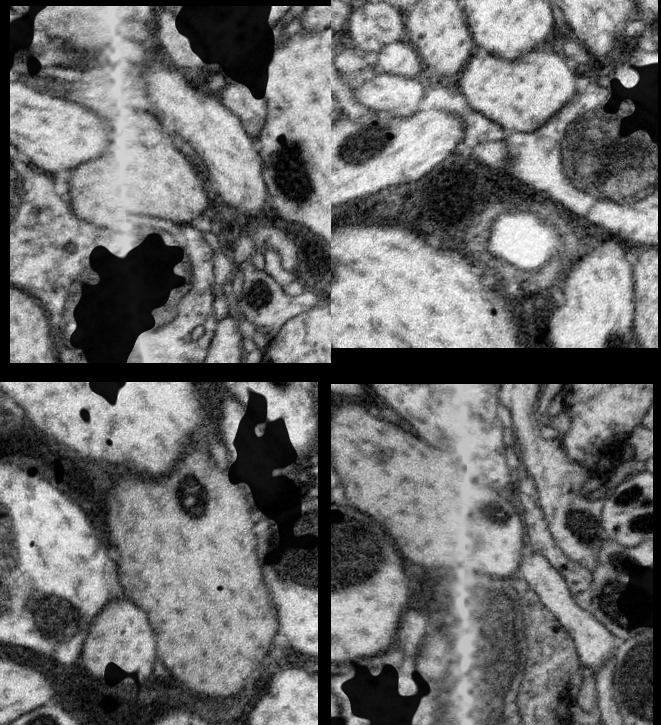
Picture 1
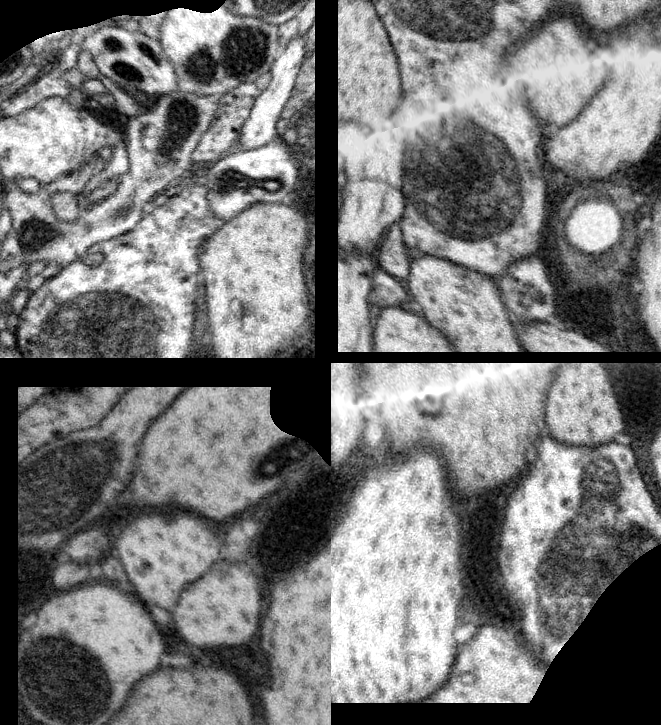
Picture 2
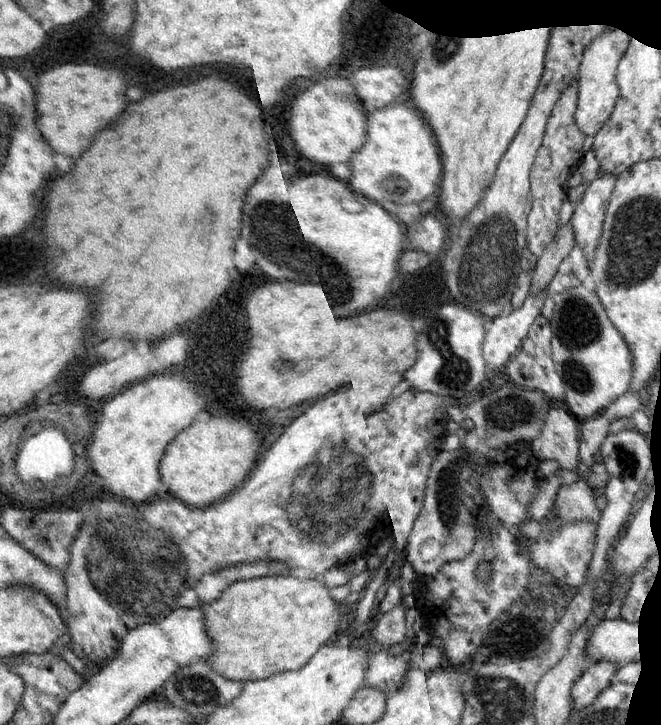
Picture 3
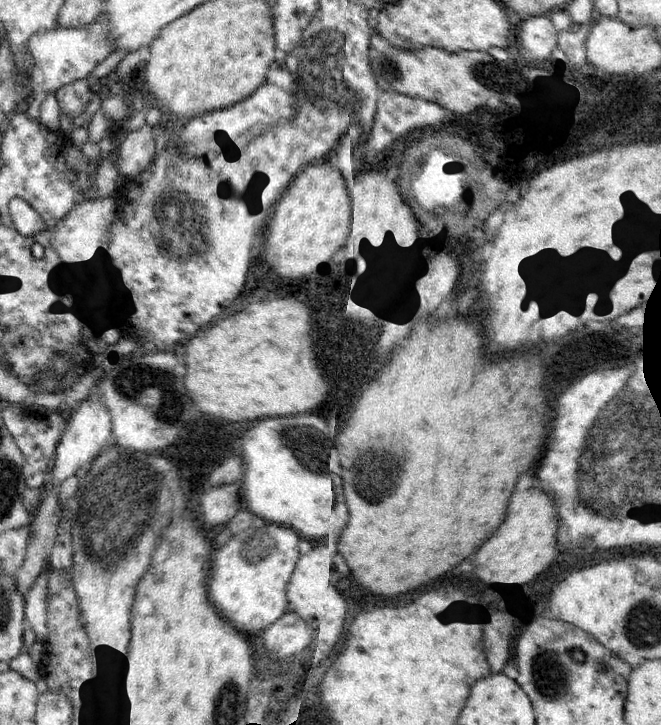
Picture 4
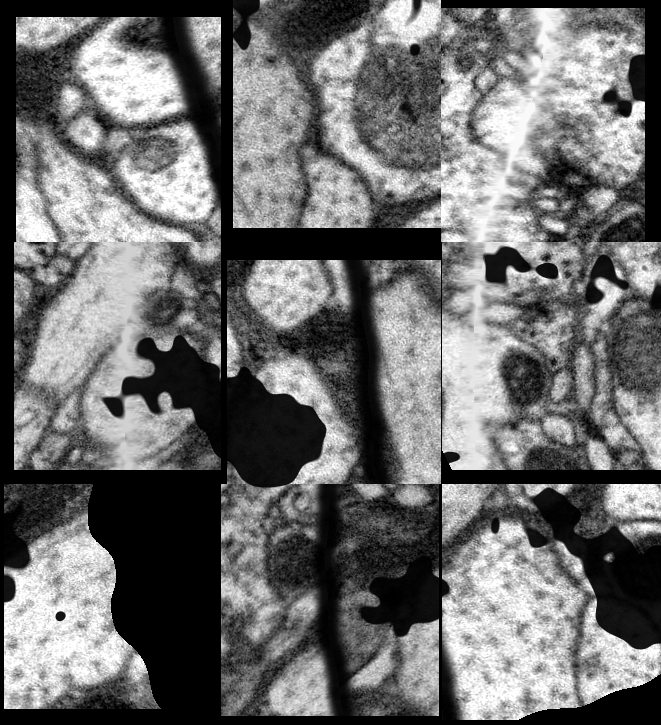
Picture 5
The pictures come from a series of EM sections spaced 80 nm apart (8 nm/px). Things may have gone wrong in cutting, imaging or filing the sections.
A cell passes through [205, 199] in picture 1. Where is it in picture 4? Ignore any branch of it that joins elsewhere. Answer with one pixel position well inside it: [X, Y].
[224, 47]

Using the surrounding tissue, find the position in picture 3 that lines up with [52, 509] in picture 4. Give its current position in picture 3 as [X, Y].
[528, 297]

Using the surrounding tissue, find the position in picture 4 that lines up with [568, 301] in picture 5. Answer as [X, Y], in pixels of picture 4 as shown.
[59, 417]

